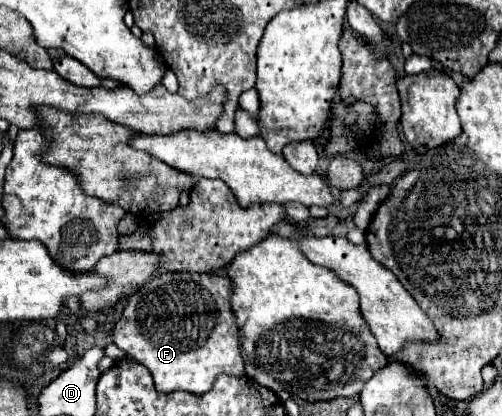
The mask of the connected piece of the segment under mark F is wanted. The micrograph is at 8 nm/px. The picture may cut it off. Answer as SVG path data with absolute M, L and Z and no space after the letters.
M157 272L149 282L137 288L127 300L123 318L113 330L113 342L131 358L143 364L155 380L159 392L195 392L203 394L213 388L217 376L243 376L245 366L239 350L239 328L231 310L233 294L231 278L223 274L191 274L191 272Z

